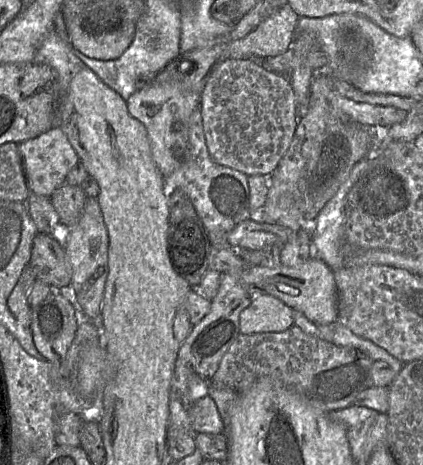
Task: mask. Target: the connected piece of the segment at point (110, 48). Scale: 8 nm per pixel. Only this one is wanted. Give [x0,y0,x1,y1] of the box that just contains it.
[65,21,136,60]

